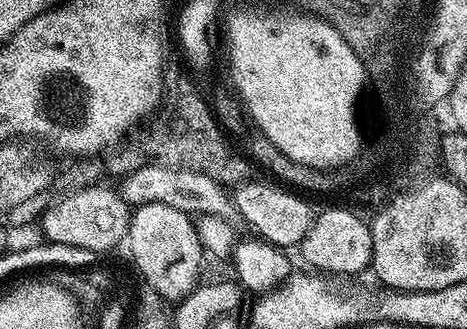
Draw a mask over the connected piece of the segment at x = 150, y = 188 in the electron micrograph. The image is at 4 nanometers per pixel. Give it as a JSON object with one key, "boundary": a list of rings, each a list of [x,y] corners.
{"boundary":[[[142,166],[142,170],[134,170],[119,181],[118,193],[130,206],[162,202],[166,206],[174,206],[174,210],[187,212],[195,218],[202,214],[218,214],[231,217],[234,209],[229,191],[225,185],[214,182],[214,178],[206,178],[206,174],[194,174],[194,170],[170,170],[166,166]]]}

